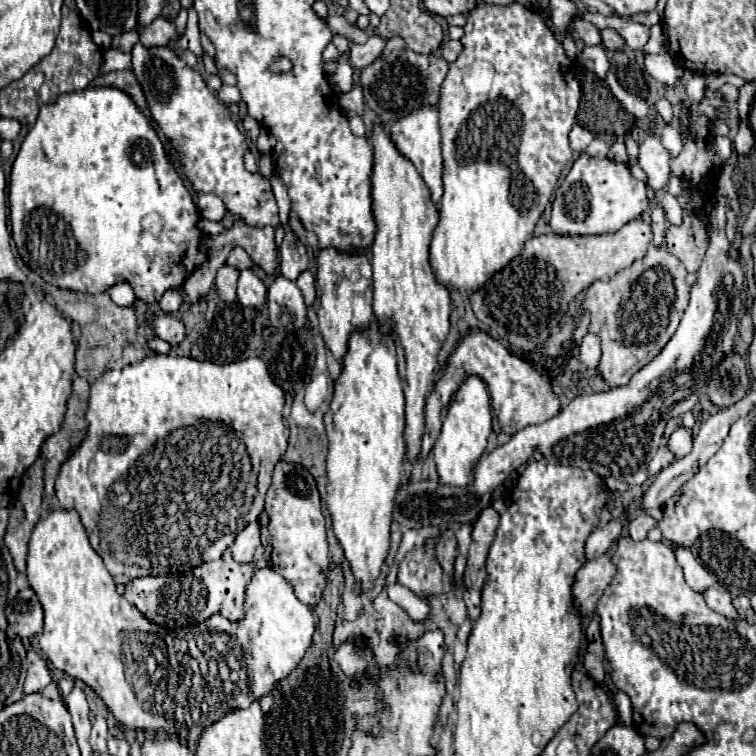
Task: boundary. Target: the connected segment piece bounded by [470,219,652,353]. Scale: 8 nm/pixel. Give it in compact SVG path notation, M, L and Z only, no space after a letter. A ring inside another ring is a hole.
M632 219L620 231L608 235L562 237L538 235L526 241L524 251L480 291L470 295L476 317L486 323L512 349L528 353L542 345L550 331L562 321L572 299L594 281L610 281L618 271L642 259L652 243L652 227L644 219Z

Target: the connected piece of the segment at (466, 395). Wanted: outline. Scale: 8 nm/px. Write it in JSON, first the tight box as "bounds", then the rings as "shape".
{"bounds":[432,375,492,487],"shape":[[[470,375],[454,395],[448,413],[444,417],[442,433],[432,449],[440,481],[448,487],[466,487],[472,483],[474,465],[486,449],[486,439],[492,431],[492,413],[490,413],[490,395],[480,377]]]}

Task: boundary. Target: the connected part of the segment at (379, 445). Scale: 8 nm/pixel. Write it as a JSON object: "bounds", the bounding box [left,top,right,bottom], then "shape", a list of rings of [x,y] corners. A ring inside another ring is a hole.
{"bounds":[324,325,406,593],"shape":[[[378,325],[366,331],[354,331],[344,357],[342,375],[334,387],[334,399],[324,417],[328,435],[328,497],[326,505],[332,517],[334,535],[344,551],[350,571],[356,579],[356,593],[366,593],[374,587],[390,549],[390,525],[394,513],[394,497],[402,481],[402,463],[406,455],[404,441],[404,391],[396,369],[396,349],[390,337],[382,337]]]}

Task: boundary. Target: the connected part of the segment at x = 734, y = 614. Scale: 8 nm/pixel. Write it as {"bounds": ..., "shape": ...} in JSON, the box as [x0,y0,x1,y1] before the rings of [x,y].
{"bounds":[704,585,740,623],"shape":[[[718,585],[718,589],[710,589],[710,593],[704,593],[704,599],[710,605],[710,609],[714,609],[716,613],[724,615],[726,619],[730,619],[734,623],[740,621],[740,615],[738,615],[738,611],[734,609],[734,605],[730,601],[730,593],[724,587]]]}

